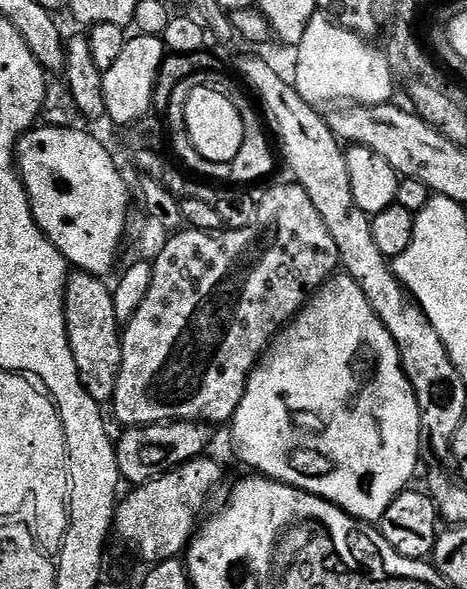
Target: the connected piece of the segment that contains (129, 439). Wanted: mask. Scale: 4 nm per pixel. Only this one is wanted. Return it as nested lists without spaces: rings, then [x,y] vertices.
[[[167,421],[165,425],[130,427],[116,441],[118,469],[127,486],[137,487],[163,477],[171,469],[179,469],[186,461],[193,461],[207,452],[211,426],[193,421]]]

